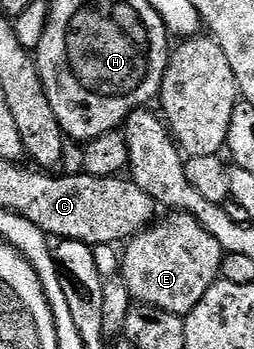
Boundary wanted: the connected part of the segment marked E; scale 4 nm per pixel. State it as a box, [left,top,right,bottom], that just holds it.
[120,212,224,316]

